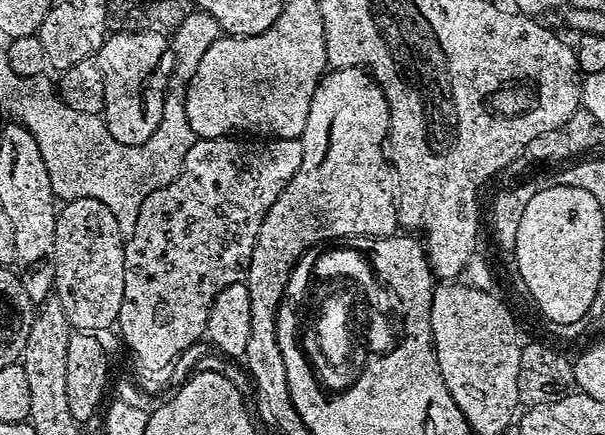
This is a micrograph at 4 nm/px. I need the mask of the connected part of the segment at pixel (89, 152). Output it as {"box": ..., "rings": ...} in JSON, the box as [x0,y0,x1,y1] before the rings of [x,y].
{"box":[21,95,198,228],"rings":[[[183,95],[165,99],[166,114],[176,124],[176,132],[173,146],[166,147],[162,152],[155,148],[126,146],[110,134],[101,117],[82,114],[72,107],[68,112],[28,112],[28,120],[21,125],[38,142],[59,201],[69,203],[82,198],[102,201],[110,206],[123,227],[132,228],[139,221],[140,208],[146,198],[152,192],[161,191],[181,179],[185,153],[197,143],[198,138],[187,122],[185,106]]]}

